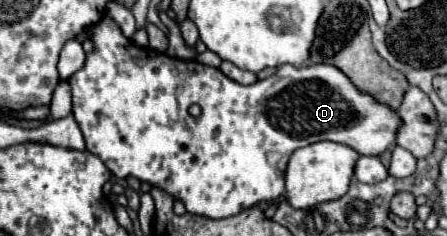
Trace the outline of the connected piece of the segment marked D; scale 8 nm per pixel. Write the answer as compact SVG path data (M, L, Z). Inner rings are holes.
M105 16L103 20L99 20L99 24L95 24L91 28L91 40L93 40L93 52L87 54L85 64L81 70L77 70L67 82L71 86L73 92L73 104L75 104L75 122L79 124L87 150L93 152L95 156L99 156L103 160L103 164L117 176L117 178L127 178L127 176L135 176L141 182L149 182L157 188L163 188L165 192L169 192L175 200L181 200L187 208L187 212L191 214L199 214L199 216L207 216L207 218L229 218L235 216L259 202L271 202L277 200L283 192L285 192L285 170L287 170L287 162L289 156L303 146L321 142L321 140L331 140L331 142L339 142L339 144L347 144L353 150L357 150L359 154L365 156L379 156L385 150L389 150L395 144L397 138L397 130L403 124L403 120L397 116L397 112L381 102L377 102L371 94L359 90L339 68L331 66L331 64L307 64L303 68L295 68L295 66L279 66L277 72L271 78L265 80L257 80L255 84L243 86L237 84L235 80L227 78L219 68L211 68L205 66L197 60L179 60L179 58L171 58L163 52L155 52L151 48L141 48L135 46L123 32L121 28L115 24L113 18ZM191 104L199 104L201 106L201 116L193 118L189 114L189 106Z

